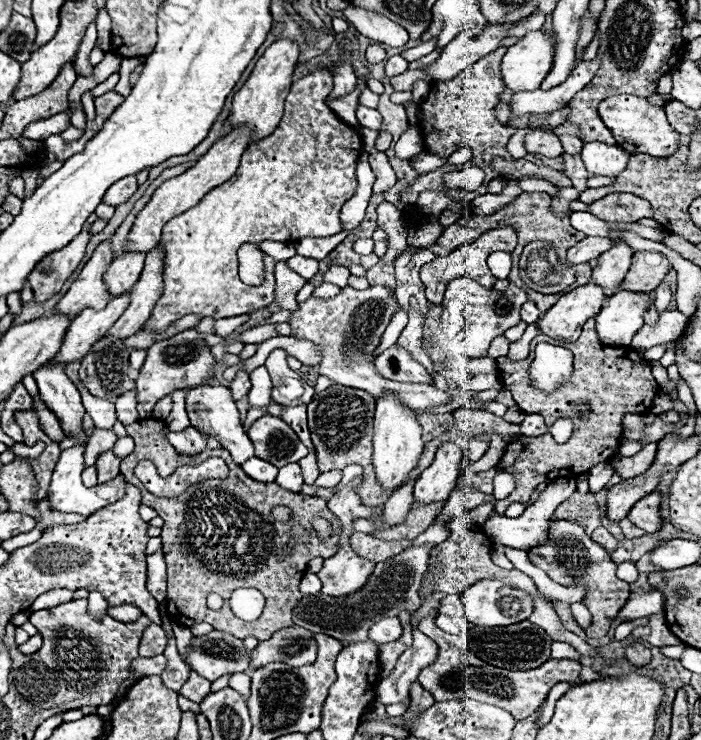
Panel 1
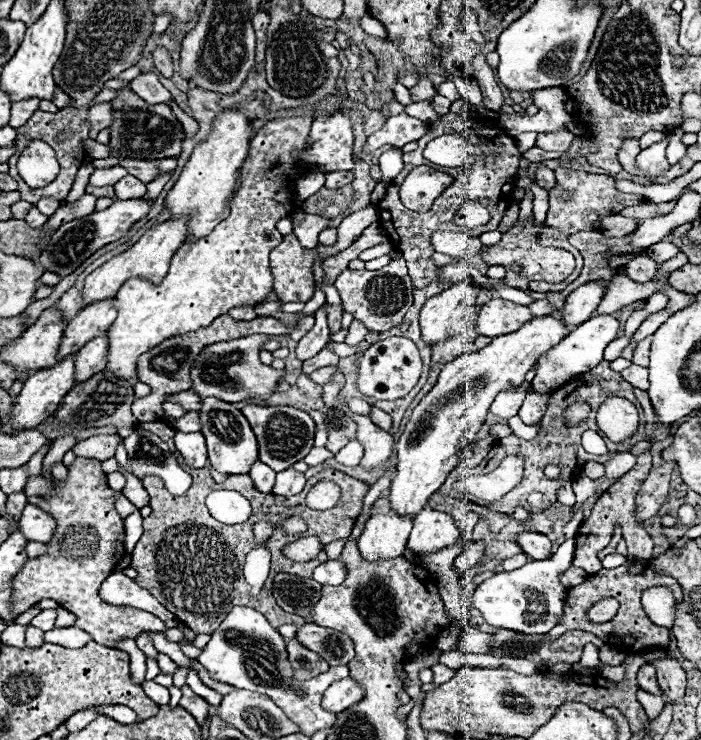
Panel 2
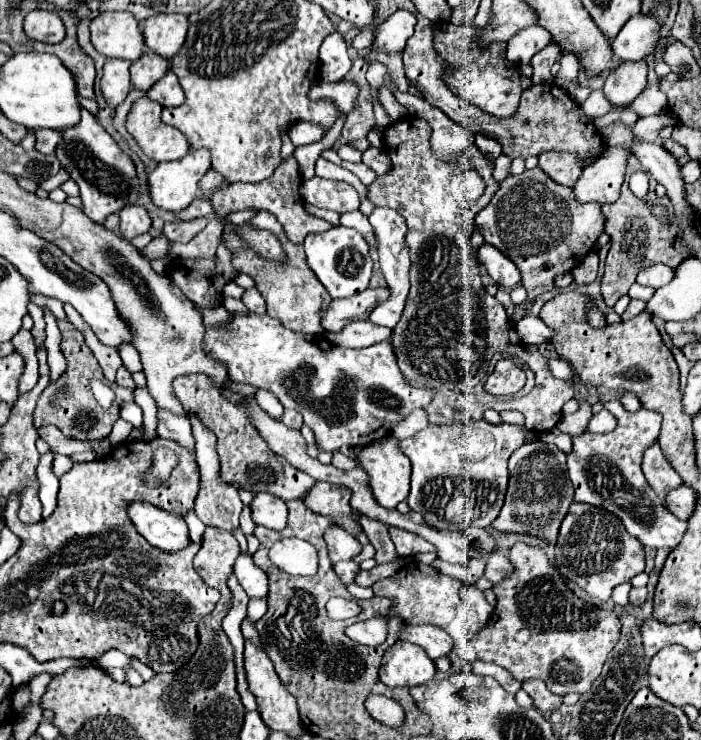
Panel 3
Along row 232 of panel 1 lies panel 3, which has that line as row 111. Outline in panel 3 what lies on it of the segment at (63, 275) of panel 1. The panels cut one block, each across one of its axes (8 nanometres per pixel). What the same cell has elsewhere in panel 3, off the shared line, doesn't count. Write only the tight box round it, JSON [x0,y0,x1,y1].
[56,110,138,224]

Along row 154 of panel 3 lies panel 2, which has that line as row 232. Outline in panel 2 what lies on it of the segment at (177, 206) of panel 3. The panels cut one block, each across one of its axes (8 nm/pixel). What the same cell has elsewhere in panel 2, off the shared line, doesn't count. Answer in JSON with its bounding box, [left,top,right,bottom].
[166,110,252,240]

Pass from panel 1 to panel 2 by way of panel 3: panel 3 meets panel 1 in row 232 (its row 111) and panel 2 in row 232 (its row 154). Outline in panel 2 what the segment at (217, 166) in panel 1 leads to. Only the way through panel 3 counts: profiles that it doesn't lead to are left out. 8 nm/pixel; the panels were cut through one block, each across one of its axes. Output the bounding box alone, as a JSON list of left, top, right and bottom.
[82,218,188,306]

